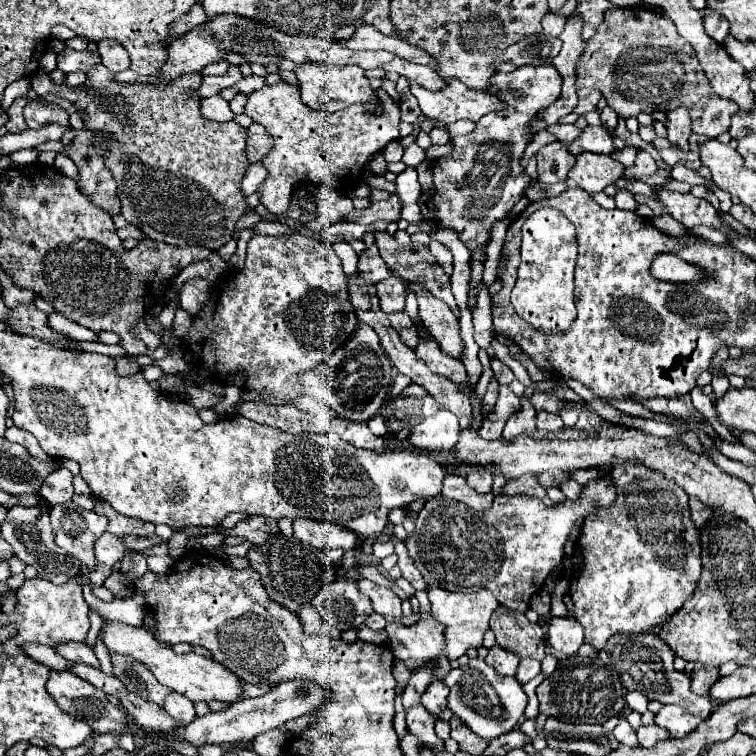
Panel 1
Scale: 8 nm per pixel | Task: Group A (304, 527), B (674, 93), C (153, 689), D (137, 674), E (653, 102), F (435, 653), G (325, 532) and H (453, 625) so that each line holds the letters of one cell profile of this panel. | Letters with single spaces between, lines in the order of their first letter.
A G
B E
C D
F
H

